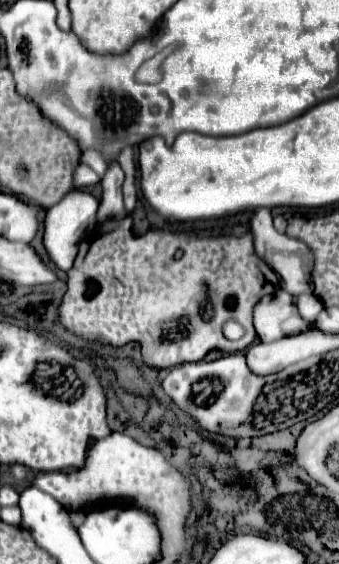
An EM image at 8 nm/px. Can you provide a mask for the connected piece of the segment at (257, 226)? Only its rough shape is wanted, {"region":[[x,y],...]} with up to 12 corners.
{"region":[[270,208],[250,220],[256,254],[294,298],[312,290],[312,250],[276,232]]}

